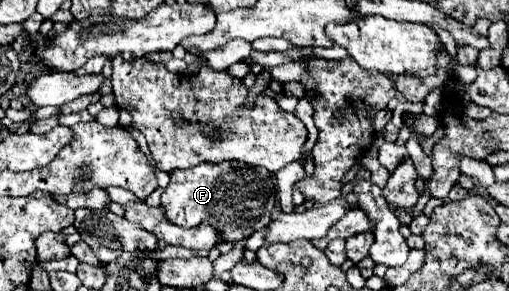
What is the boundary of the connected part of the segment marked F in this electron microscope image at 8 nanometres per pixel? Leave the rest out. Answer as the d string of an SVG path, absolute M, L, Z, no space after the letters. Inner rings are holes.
M201 163L193 169L173 169L171 183L161 195L165 217L179 227L197 227L209 223L221 231L221 239L239 243L271 223L275 209L273 173L261 169L237 169L237 163Z

